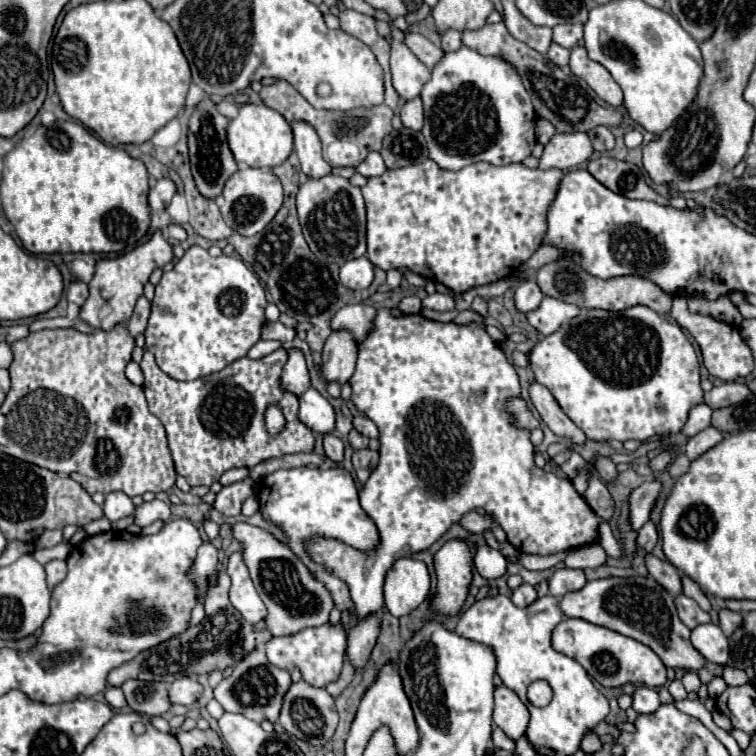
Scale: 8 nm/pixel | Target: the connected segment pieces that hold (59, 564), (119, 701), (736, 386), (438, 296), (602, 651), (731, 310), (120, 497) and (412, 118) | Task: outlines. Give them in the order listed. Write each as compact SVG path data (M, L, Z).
M50 561L46 565L46 577L48 577L48 587L54 589L66 577L66 561Z
M106 687L104 689L104 699L114 709L124 709L126 707L126 699L124 699L120 687Z
M722 383L714 387L712 391L704 393L704 403L710 409L720 409L720 407L730 407L738 405L750 395L750 389L744 383Z
M432 293L422 299L422 307L434 309L434 311L452 311L454 309L454 299L450 295L442 293Z
M564 617L562 623L554 629L552 645L558 653L564 653L576 659L586 673L596 679L602 687L622 687L622 685L646 685L646 687L662 687L666 683L666 667L660 657L646 645L626 635L620 635L612 629L592 625L584 619Z
M692 295L688 297L688 309L692 313L702 313L702 315L710 315L716 321L724 321L730 325L740 325L742 323L742 315L738 311L738 307L730 301L730 297L718 297L716 301L708 301L702 299L700 295Z
M110 493L106 495L106 503L104 503L104 517L108 517L110 521L120 521L128 515L132 515L134 505L130 501L130 497L126 493Z
M412 99L412 101L408 101L408 103L402 107L402 111L400 111L400 119L402 119L404 127L420 131L420 129L422 129L422 123L424 123L422 101L420 101L420 99Z

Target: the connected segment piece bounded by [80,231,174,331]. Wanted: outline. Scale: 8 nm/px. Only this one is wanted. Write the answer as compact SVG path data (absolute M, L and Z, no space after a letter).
M156 231L148 243L136 247L134 251L120 255L116 259L104 259L104 261L100 259L96 263L96 273L94 273L92 281L88 283L90 297L86 299L86 303L80 309L80 319L86 321L90 327L102 329L102 331L112 331L116 325L128 323L128 319L132 317L132 311L134 311L134 303L142 295L142 289L148 283L150 273L156 267L164 267L166 263L170 263L172 257L174 257L172 247L166 243L162 233Z

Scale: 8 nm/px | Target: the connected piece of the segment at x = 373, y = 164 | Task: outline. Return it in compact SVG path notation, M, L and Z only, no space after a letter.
M370 153L370 155L356 167L356 171L358 171L360 175L364 175L364 177L378 177L378 175L382 175L382 173L386 171L386 165L384 165L380 153Z

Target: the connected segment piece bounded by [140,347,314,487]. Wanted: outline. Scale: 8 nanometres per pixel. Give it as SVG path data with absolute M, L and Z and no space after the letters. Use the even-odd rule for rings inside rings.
M280 347L260 361L242 357L208 377L176 381L156 365L150 351L144 351L140 363L144 373L142 387L150 411L166 429L178 475L190 485L210 487L212 481L218 481L220 475L232 467L250 469L272 457L314 451L314 433L298 419L298 397L292 395L292 399L284 399L286 393L278 381L286 361L288 351ZM272 403L278 405L286 417L286 429L276 437L270 437L264 429L264 411Z

